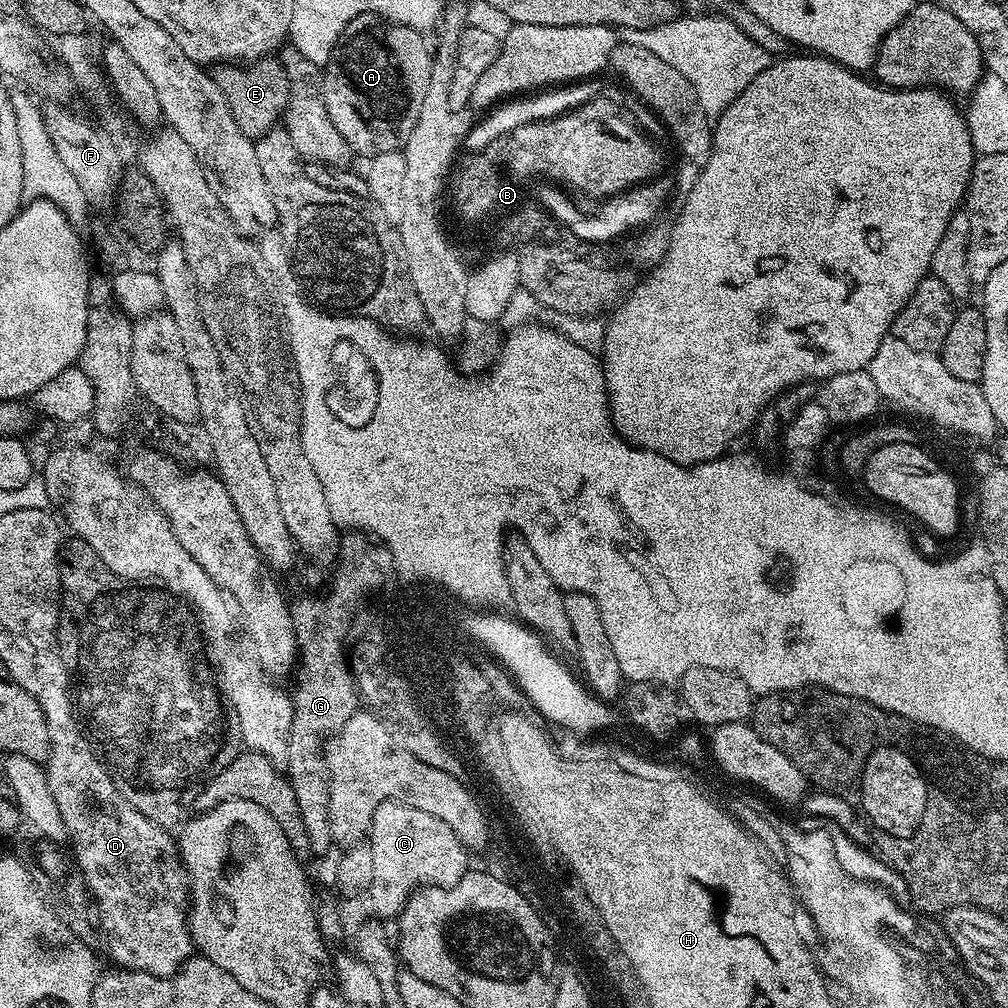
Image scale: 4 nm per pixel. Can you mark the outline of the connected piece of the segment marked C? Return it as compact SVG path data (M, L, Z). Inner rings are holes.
M387 800L374 810L370 829L370 843L374 854L374 878L370 882L366 899L372 903L377 917L399 917L409 896L421 886L449 888L461 880L469 871L469 849L434 814L418 810L414 804L400 804Z

